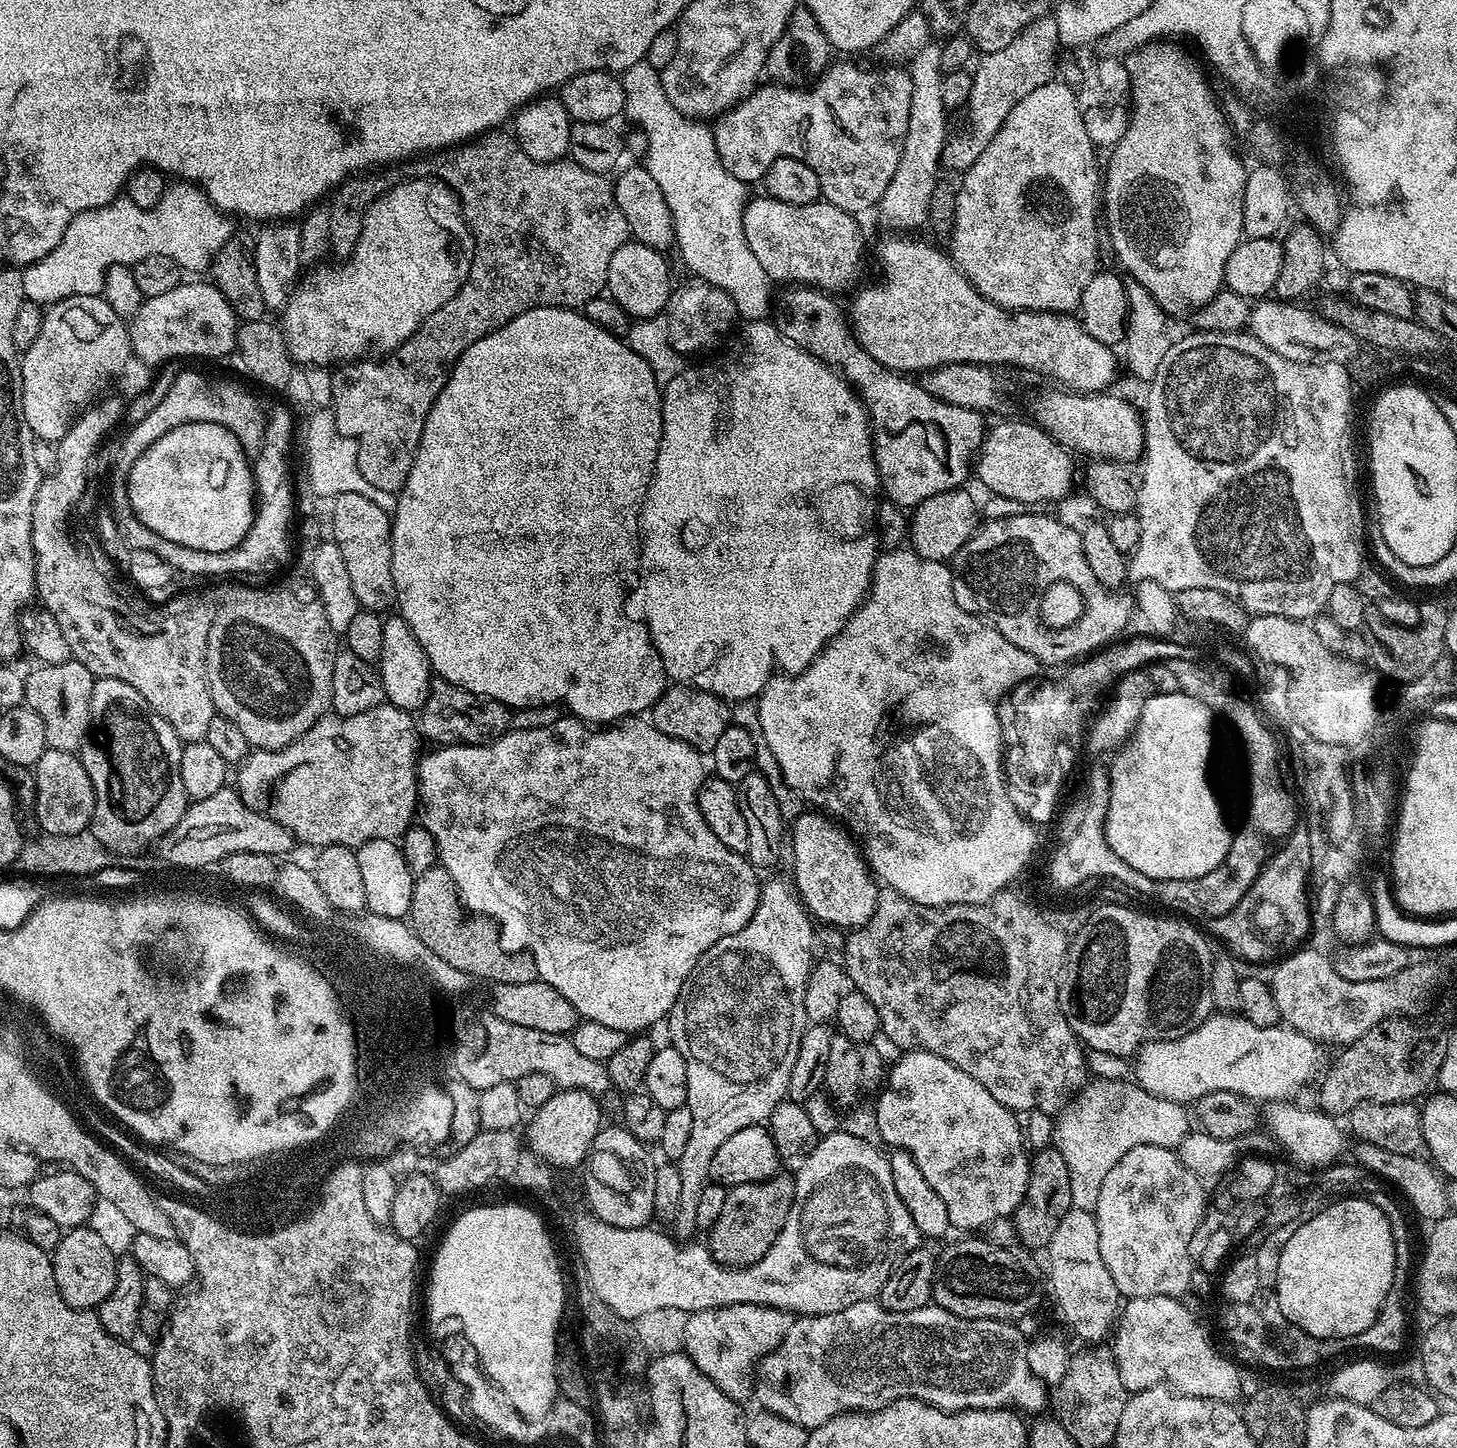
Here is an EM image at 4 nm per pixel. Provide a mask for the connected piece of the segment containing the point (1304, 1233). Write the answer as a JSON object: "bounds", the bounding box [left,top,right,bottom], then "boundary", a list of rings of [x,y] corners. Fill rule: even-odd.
{"bounds":[1274,1200,1395,1342],"boundary":[[[1340,1200],[1297,1226],[1281,1251],[1274,1295],[1282,1314],[1317,1342],[1358,1338],[1379,1318],[1395,1272],[1394,1234],[1378,1203]]]}

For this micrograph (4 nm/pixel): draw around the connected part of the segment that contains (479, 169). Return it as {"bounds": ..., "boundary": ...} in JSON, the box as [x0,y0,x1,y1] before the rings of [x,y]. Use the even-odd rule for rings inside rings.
{"bounds":[330,130,630,493],"boundary":[[[493,130],[459,146],[445,148],[427,157],[429,170],[438,179],[445,180],[456,191],[456,196],[460,199],[460,208],[464,211],[464,220],[468,223],[469,230],[472,231],[472,240],[476,245],[472,248],[472,265],[468,268],[468,277],[465,280],[463,277],[462,283],[457,287],[456,293],[446,302],[446,306],[434,310],[434,314],[430,314],[430,318],[426,318],[417,332],[402,347],[397,348],[394,354],[387,358],[376,358],[376,366],[358,366],[355,362],[345,362],[332,372],[332,407],[330,411],[336,416],[336,425],[344,426],[344,422],[348,418],[358,418],[360,422],[366,424],[366,428],[362,428],[362,430],[370,430],[370,432],[366,432],[368,438],[372,438],[370,434],[374,434],[374,440],[366,440],[370,444],[358,444],[358,452],[362,457],[365,478],[374,486],[378,486],[378,490],[399,493],[400,489],[404,487],[406,478],[410,474],[410,466],[416,457],[416,447],[422,438],[422,430],[428,417],[428,411],[434,406],[442,386],[446,386],[448,376],[452,373],[456,360],[463,352],[470,350],[470,346],[474,346],[474,342],[478,342],[478,338],[486,338],[486,334],[494,334],[494,330],[506,326],[506,322],[518,318],[518,314],[526,314],[526,310],[534,310],[535,308],[583,309],[584,304],[590,302],[590,298],[601,295],[605,291],[610,270],[610,258],[614,258],[614,250],[618,250],[618,246],[629,243],[630,233],[626,226],[626,217],[622,215],[622,210],[618,210],[618,202],[614,198],[612,184],[607,175],[586,170],[575,164],[571,158],[554,162],[538,162],[534,158],[530,158],[530,154],[526,154],[526,150],[522,150],[519,140],[511,135],[508,135],[509,137],[503,136],[502,133],[503,131]],[[342,374],[384,374],[390,378],[392,388],[388,392],[344,392],[340,386],[342,378],[344,378]]]}

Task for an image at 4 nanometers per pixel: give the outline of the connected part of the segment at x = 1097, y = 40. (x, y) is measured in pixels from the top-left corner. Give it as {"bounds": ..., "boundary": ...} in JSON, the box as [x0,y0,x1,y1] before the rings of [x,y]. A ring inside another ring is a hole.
{"bounds":[980,6,1131,164],"boundary":[[[1045,6],[1041,8],[1041,12],[1036,13],[1036,16],[1028,20],[1028,23],[1023,24],[1015,35],[1011,36],[1007,44],[1002,44],[1002,50],[1012,47],[1029,28],[1035,27],[1042,20],[1052,21],[1052,27],[1055,27],[1056,39],[1052,50],[1052,71],[1048,73],[1048,78],[1041,84],[1036,84],[1036,87],[1031,91],[1020,96],[1008,112],[1004,113],[1003,120],[1000,120],[999,127],[992,132],[992,136],[988,137],[987,143],[983,148],[980,148],[980,154],[987,152],[991,148],[993,139],[1000,136],[1000,132],[1004,131],[1004,126],[1007,124],[1012,112],[1023,104],[1032,93],[1040,91],[1041,88],[1060,87],[1064,88],[1068,95],[1072,96],[1072,102],[1076,105],[1077,116],[1080,116],[1081,127],[1084,128],[1084,135],[1088,139],[1089,148],[1091,148],[1092,158],[1101,164],[1107,164],[1109,160],[1114,158],[1116,152],[1119,151],[1118,142],[1122,138],[1122,134],[1128,129],[1130,119],[1130,99],[1131,99],[1131,80],[1125,65],[1122,63],[1122,57],[1117,54],[1108,54],[1103,50],[1107,35],[1112,36],[1113,32],[1117,32],[1118,27],[1110,28],[1108,31],[1099,32],[1099,34],[1079,34],[1071,38],[1070,51],[1064,51],[1064,28],[1063,25],[1057,22],[1057,11],[1054,6]]]}

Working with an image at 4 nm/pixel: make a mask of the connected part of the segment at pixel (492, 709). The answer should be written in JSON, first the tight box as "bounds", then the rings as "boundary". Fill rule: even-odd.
{"bounds":[418,678,513,746],"boundary":[[[436,678],[433,679],[430,686],[430,694],[426,698],[426,702],[418,709],[418,732],[425,741],[433,740],[431,743],[436,746],[446,744],[489,744],[498,738],[502,738],[510,731],[512,728],[512,713],[513,709],[507,708],[502,702],[478,694],[470,694],[470,690],[462,690],[450,682]]]}

